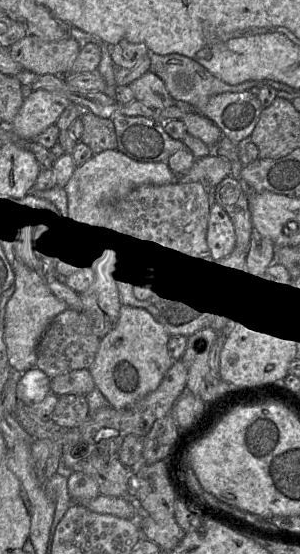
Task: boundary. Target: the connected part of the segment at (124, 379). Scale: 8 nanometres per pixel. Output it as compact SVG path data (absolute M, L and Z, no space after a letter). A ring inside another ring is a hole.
M122 304L116 326L101 338L95 359L88 368L96 387L112 407L123 409L158 388L174 362L167 348L169 338L164 326L146 309Z

